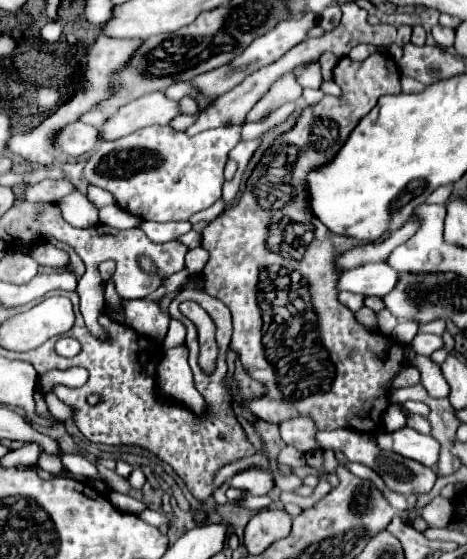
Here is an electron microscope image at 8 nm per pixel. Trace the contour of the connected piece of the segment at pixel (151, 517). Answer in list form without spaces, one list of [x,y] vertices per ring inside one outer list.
[[[146,509],[144,513],[140,513],[140,517],[152,527],[172,527],[170,517],[166,517],[166,515],[158,513],[158,511],[152,511],[152,509]]]

